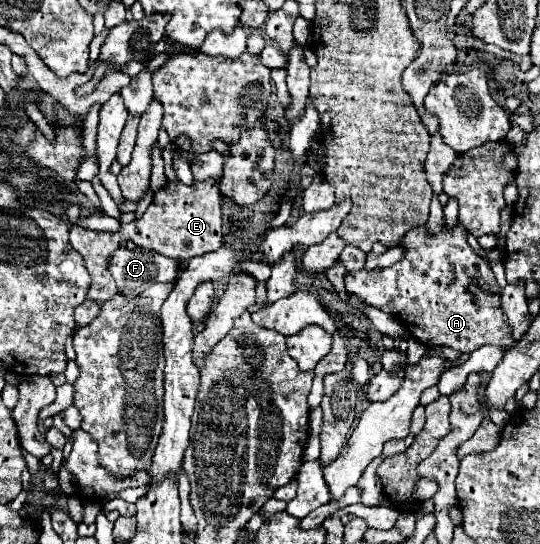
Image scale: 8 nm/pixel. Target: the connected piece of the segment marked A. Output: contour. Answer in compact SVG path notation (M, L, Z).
M456 224L452 230L444 228L442 232L430 236L430 234L426 234L424 226L418 226L418 228L412 228L410 232L406 232L402 244L406 246L406 256L398 264L384 268L380 272L360 270L360 272L346 274L344 284L346 284L346 292L350 294L348 304L352 308L356 308L360 312L362 310L360 302L366 302L366 304L380 308L382 312L392 314L406 326L406 330L412 338L420 340L428 348L438 346L438 344L448 344L458 352L474 352L476 348L480 348L484 344L494 344L494 346L502 346L502 348L514 346L514 342L510 338L510 328L508 328L502 308L500 308L500 288L496 284L494 272L466 242L466 228Z

